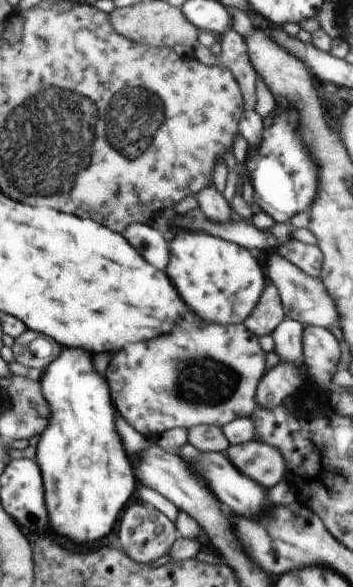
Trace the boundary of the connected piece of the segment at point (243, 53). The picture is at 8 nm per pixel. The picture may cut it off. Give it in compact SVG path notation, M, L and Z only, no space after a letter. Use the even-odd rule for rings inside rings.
M232 29L222 34L219 44L220 53L217 56L213 56L208 48L193 48L194 59L208 66L222 65L232 71L239 84L240 95L244 98L244 109L253 110L256 103L257 73L249 61L244 38Z

